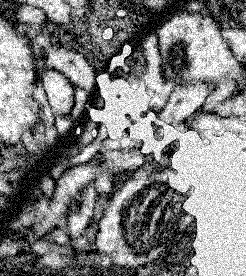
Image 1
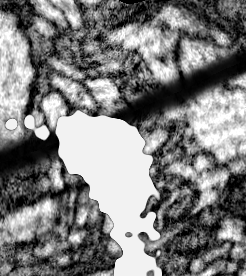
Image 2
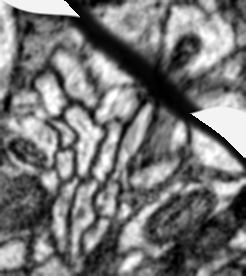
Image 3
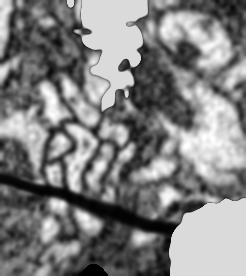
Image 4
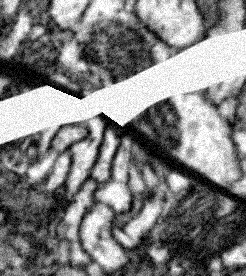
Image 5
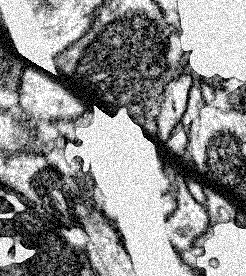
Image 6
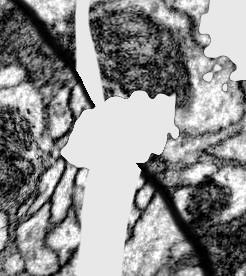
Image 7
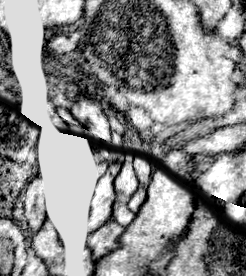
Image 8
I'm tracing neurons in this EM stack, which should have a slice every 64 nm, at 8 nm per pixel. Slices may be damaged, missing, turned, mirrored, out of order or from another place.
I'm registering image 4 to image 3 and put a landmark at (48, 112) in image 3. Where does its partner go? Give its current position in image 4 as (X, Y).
(41, 113)

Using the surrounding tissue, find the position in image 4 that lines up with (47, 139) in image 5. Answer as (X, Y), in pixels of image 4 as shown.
(34, 154)

